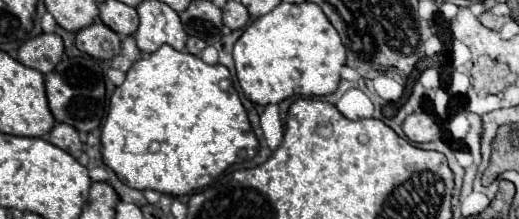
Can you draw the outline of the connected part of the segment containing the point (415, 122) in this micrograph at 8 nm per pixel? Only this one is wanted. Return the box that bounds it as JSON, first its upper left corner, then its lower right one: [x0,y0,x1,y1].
[403,106,439,142]

